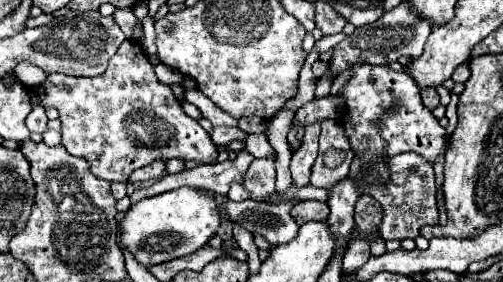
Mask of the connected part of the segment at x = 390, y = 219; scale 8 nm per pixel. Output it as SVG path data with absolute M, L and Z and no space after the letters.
M415 152L391 156L387 160L387 166L389 166L387 182L375 184L375 182L367 180L363 166L355 158L351 164L351 172L349 172L351 182L355 182L355 186L361 194L369 194L381 202L385 212L383 212L379 236L383 236L383 240L405 240L405 238L415 240L419 236L419 230L425 224L437 224L439 222L439 212L435 206L435 172L433 172L433 166L425 158L417 156Z

